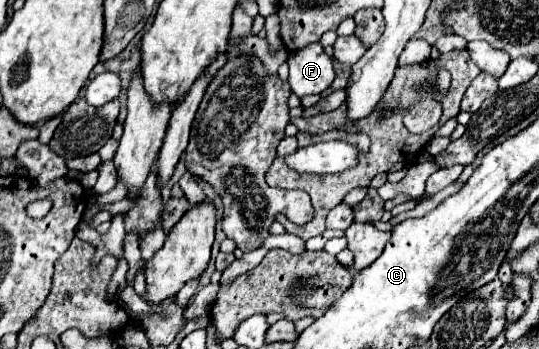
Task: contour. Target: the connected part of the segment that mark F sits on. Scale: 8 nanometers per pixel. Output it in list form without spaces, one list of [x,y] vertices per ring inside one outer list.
[[[320,44],[304,46],[302,50],[290,52],[288,64],[290,90],[300,98],[308,94],[322,94],[334,80],[332,58]]]

